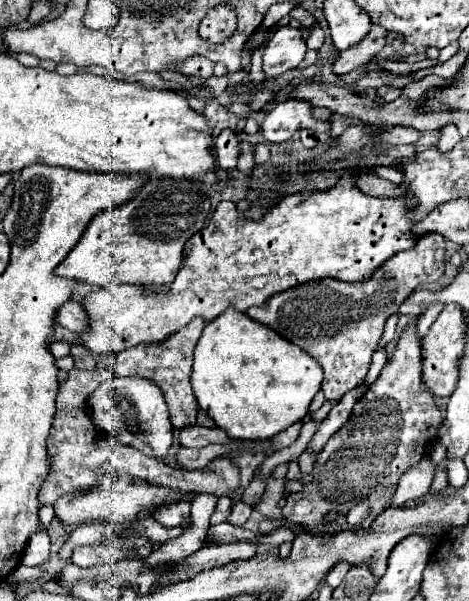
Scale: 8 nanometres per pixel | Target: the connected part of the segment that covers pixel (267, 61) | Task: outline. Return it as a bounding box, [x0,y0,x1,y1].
[262,25,306,79]

